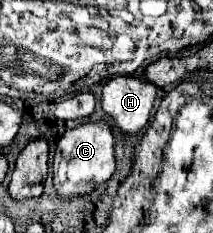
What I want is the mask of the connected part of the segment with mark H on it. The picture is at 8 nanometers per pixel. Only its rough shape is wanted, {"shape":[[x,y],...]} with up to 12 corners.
{"shape":[[113,77],[103,87],[103,109],[123,133],[149,121],[157,85]]}

